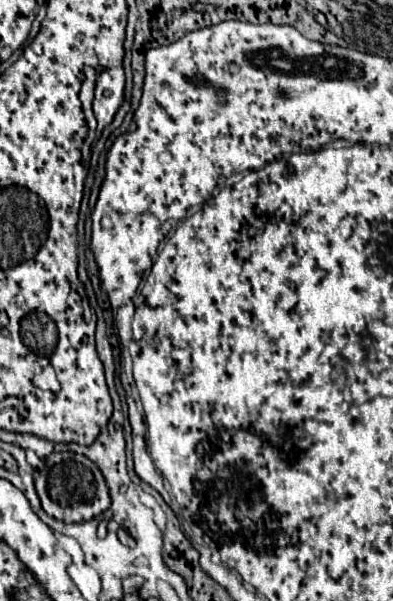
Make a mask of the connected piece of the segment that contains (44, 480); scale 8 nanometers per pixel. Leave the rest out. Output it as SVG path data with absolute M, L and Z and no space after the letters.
M52 453L44 459L44 469L34 473L34 485L42 501L42 509L64 523L80 523L100 517L110 507L108 485L88 457L78 453Z

